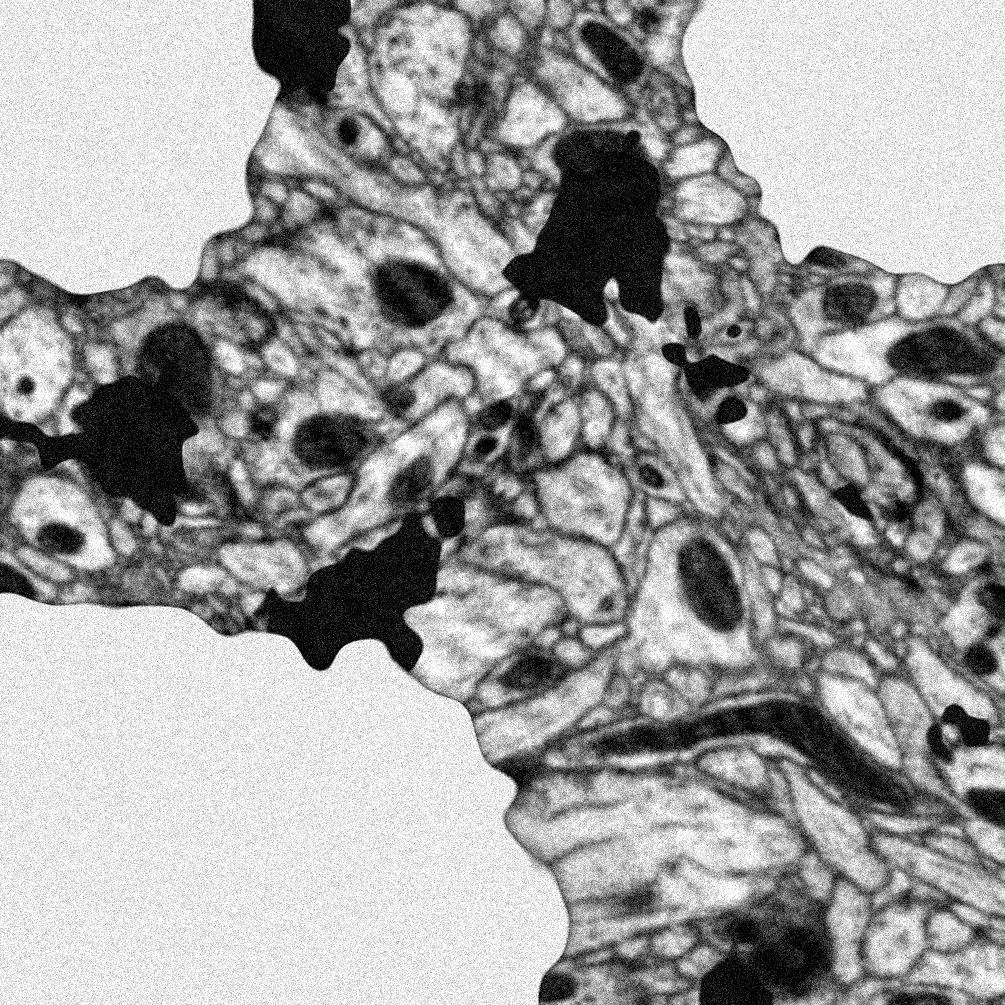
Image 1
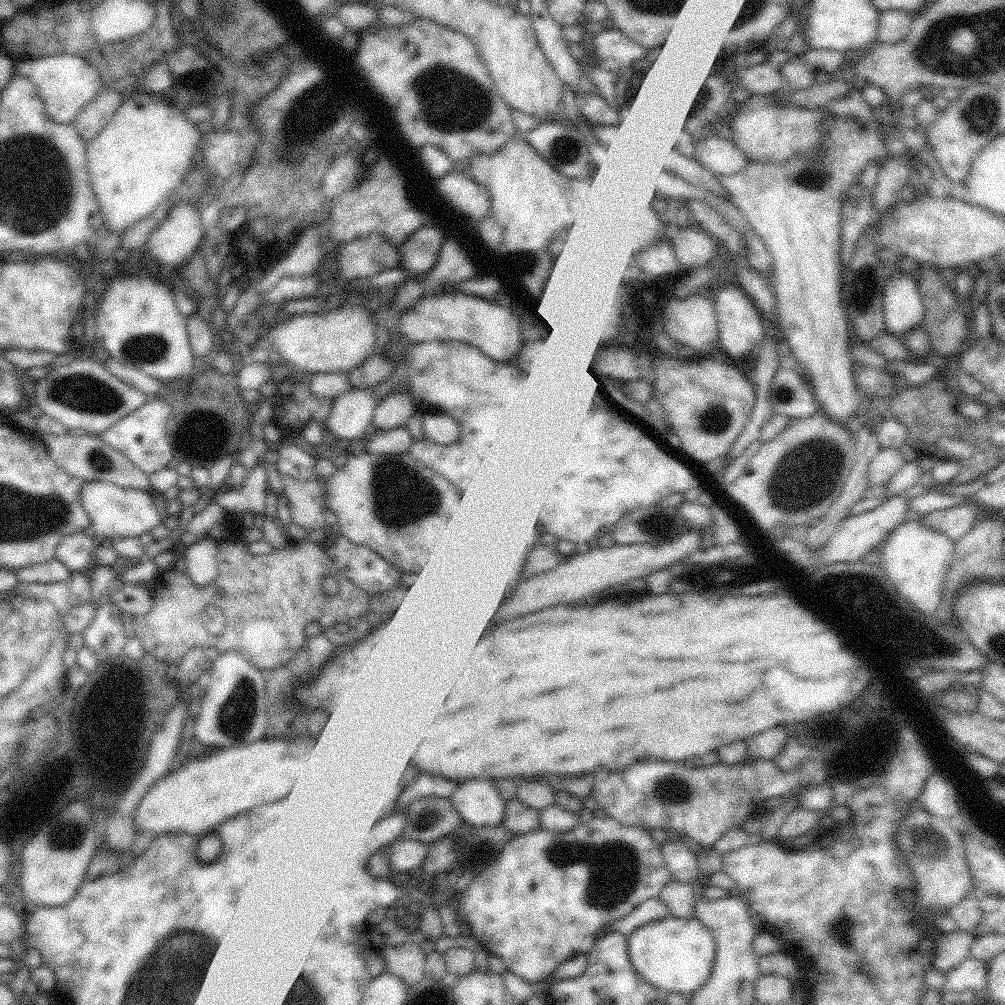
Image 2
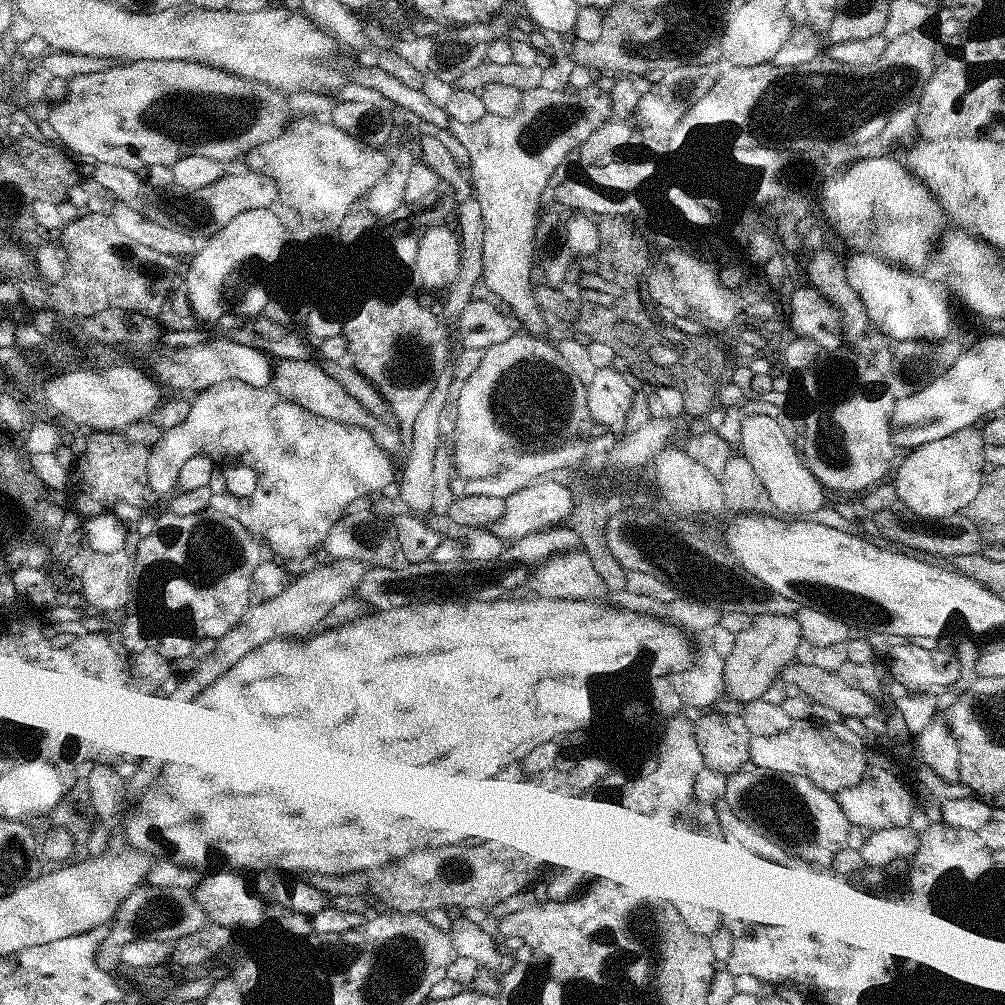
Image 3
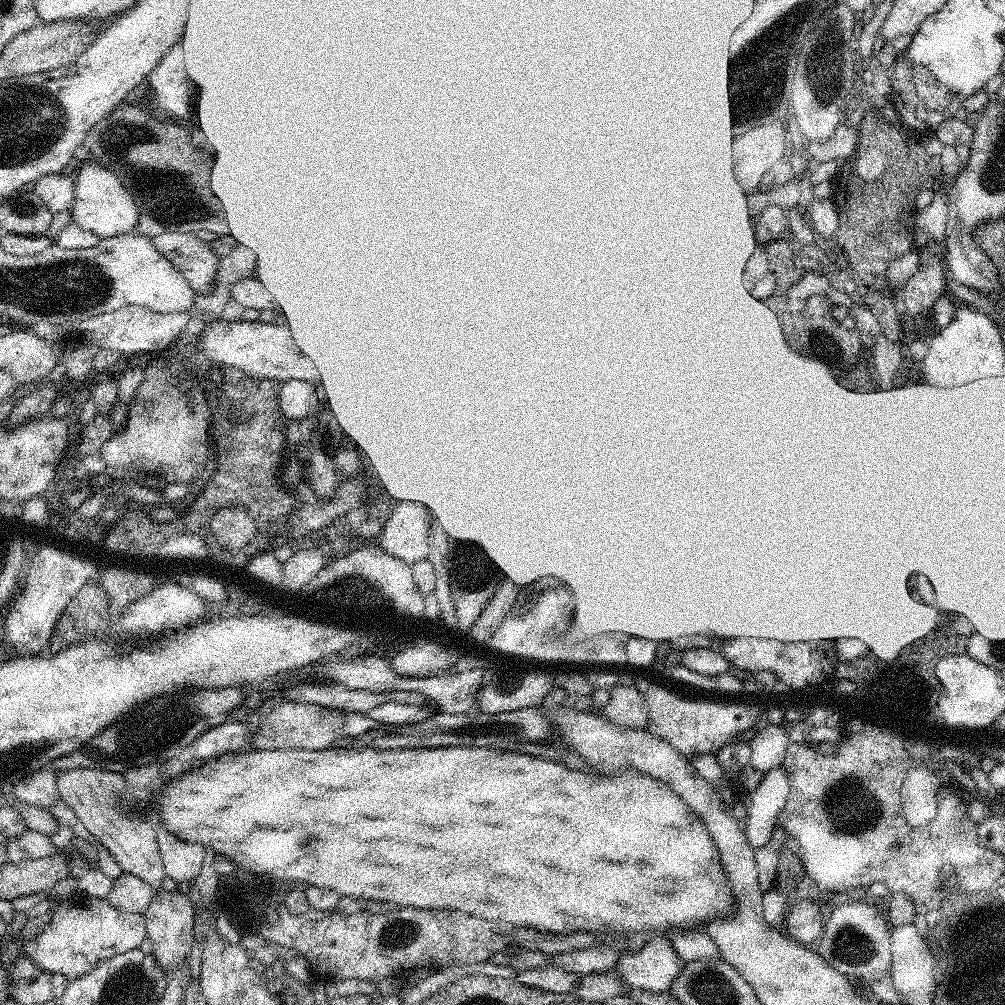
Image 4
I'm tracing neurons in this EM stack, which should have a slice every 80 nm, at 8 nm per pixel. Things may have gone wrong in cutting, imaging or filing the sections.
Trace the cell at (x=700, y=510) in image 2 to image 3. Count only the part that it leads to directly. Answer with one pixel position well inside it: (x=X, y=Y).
(x=417, y=541)

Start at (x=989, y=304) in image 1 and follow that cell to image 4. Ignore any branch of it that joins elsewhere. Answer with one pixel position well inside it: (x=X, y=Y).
(x=56, y=191)

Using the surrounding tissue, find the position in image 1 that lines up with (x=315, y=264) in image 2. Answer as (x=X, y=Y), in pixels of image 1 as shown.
(x=231, y=490)

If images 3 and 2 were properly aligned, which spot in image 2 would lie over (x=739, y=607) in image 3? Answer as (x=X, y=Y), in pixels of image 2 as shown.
(x=926, y=661)

